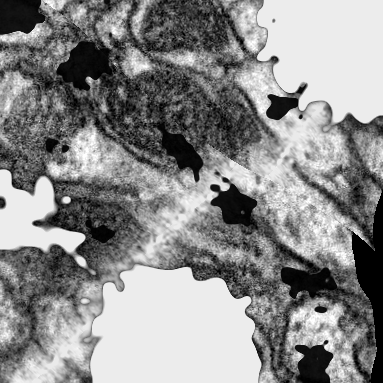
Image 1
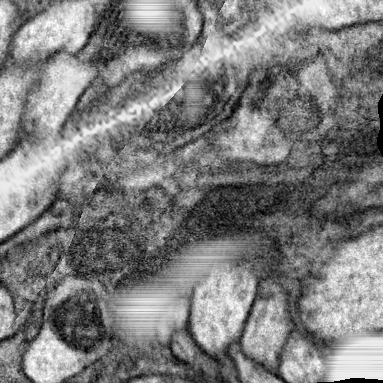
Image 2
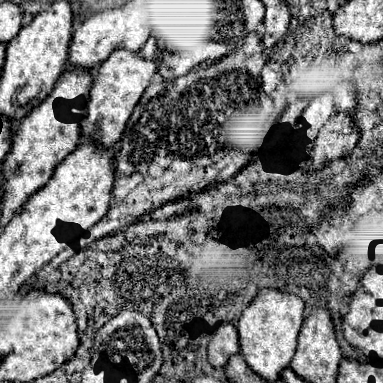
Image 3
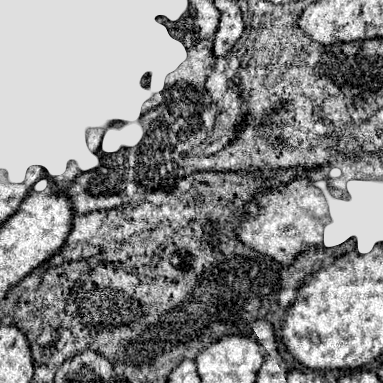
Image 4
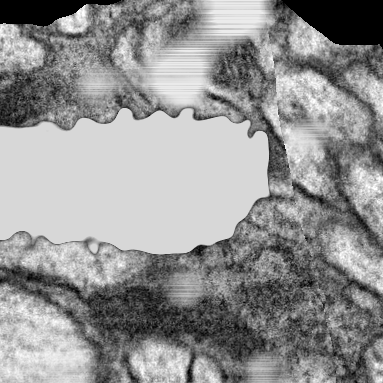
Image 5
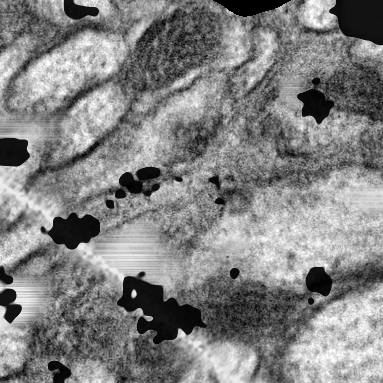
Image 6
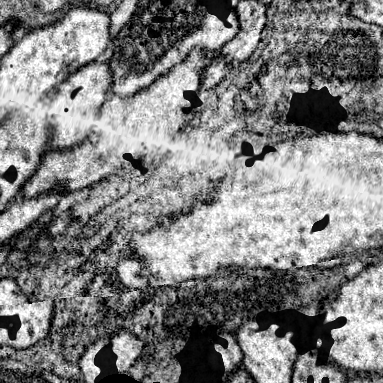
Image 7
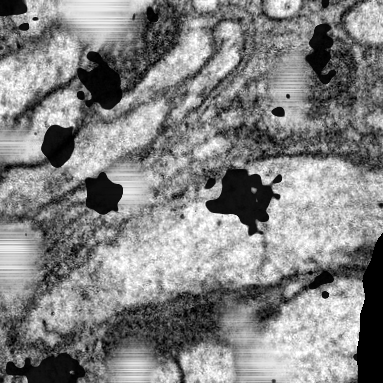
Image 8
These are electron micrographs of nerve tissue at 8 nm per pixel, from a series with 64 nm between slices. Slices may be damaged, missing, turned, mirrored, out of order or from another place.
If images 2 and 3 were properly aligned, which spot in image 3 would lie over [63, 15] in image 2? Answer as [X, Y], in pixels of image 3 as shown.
[126, 8]

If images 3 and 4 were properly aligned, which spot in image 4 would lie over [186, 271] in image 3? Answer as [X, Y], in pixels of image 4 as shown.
[148, 304]

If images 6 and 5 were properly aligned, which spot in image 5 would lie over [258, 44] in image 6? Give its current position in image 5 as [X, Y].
[137, 50]

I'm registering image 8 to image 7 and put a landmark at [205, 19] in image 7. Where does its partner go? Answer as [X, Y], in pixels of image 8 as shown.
[186, 38]

